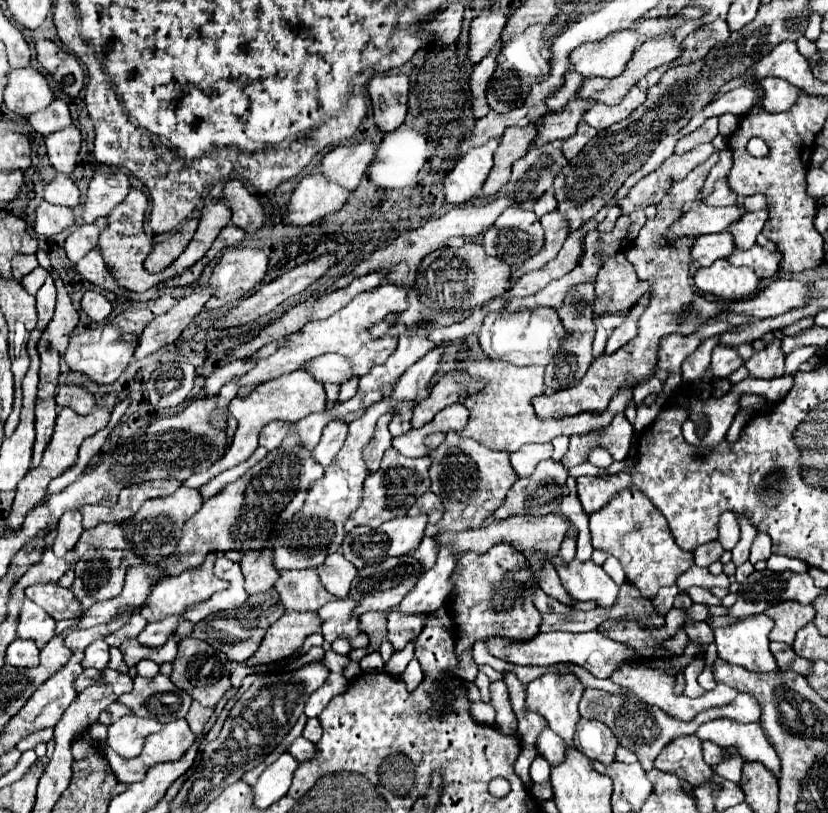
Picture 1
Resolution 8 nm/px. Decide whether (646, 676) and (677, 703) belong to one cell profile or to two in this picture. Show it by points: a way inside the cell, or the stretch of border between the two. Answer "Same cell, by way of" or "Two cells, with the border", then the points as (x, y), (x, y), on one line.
Same cell, by way of (662, 691)

